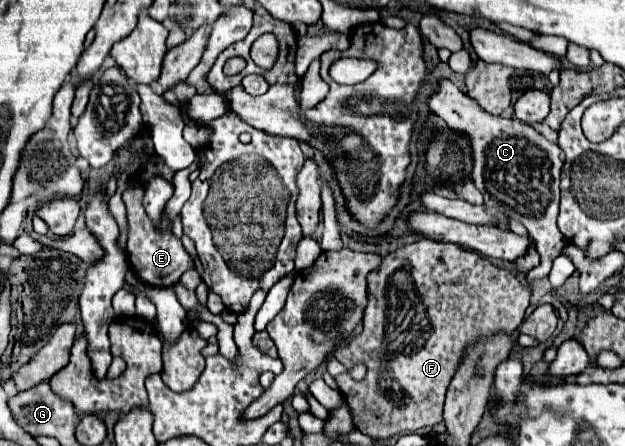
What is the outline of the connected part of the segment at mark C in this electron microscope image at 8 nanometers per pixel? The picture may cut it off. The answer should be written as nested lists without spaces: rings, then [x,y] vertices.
[[[439,79],[437,91],[427,99],[429,109],[441,117],[451,129],[465,133],[473,147],[473,183],[485,197],[487,209],[517,219],[525,225],[529,235],[537,241],[541,265],[525,275],[527,285],[543,279],[551,271],[553,259],[565,247],[565,237],[557,227],[559,213],[559,173],[561,173],[561,147],[545,139],[531,125],[519,119],[489,115],[469,95],[457,89],[449,79]]]

